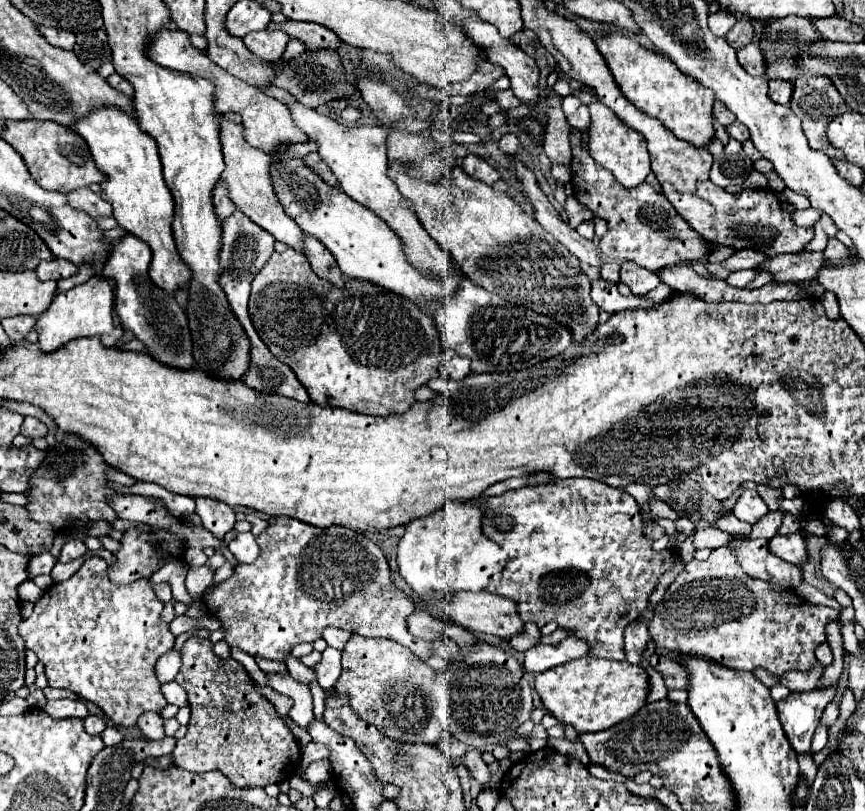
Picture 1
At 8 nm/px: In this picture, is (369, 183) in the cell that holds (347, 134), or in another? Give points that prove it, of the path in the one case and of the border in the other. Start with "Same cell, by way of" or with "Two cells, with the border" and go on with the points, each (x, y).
Same cell, by way of (363, 154)

